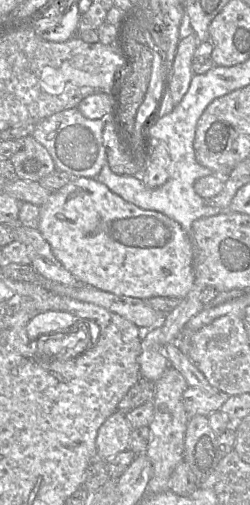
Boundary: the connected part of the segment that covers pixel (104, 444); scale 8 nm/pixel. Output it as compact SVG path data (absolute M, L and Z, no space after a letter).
M117 410L110 415L98 429L96 459L108 461L118 453L129 449L132 430L126 414Z

